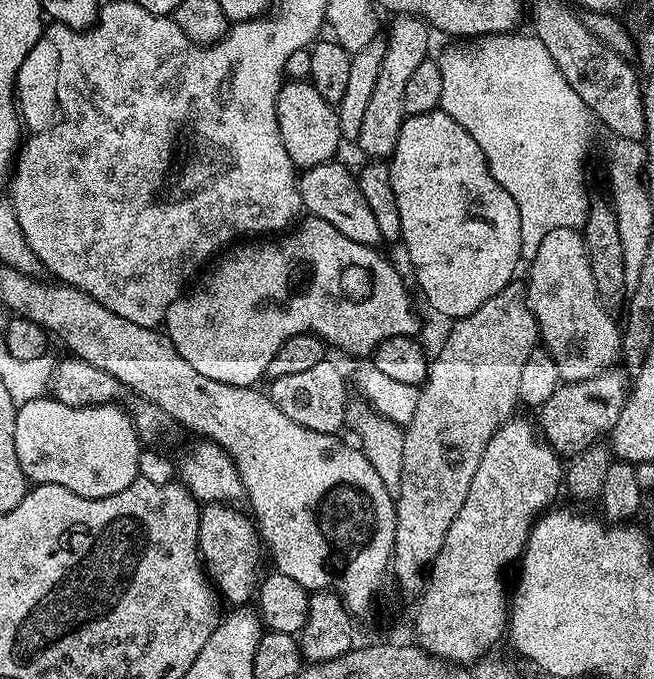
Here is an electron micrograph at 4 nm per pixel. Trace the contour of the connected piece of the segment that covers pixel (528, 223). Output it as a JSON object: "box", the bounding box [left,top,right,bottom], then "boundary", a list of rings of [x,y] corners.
{"box":[438,34,592,262],"boundary":[[[501,34],[485,36],[473,48],[448,48],[438,63],[442,70],[442,102],[439,111],[445,112],[482,149],[490,174],[518,202],[522,222],[521,257],[530,262],[542,246],[542,238],[550,230],[579,229],[588,217],[590,195],[584,185],[584,163],[588,160],[588,147],[592,144],[592,112],[578,98],[574,86],[562,78],[562,70],[550,58],[550,50],[542,46],[535,34]]]}

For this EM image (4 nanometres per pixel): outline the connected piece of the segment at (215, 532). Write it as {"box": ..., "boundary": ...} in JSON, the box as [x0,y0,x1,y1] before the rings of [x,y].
{"box":[198,504,262,606],"boundary":[[[204,504],[198,522],[198,546],[212,587],[230,605],[244,606],[253,599],[258,587],[256,567],[260,564],[260,552],[262,556],[262,541],[253,517],[243,516],[236,508],[239,507],[232,504]]]}

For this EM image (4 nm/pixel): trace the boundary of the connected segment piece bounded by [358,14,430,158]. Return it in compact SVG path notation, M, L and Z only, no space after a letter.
M400 14L395 17L392 29L386 35L386 54L382 58L382 70L378 70L378 83L374 85L374 95L366 105L365 120L362 122L362 134L358 147L365 152L368 158L391 157L394 146L398 146L398 134L405 122L402 94L406 82L423 60L429 59L428 32L430 28L418 16Z

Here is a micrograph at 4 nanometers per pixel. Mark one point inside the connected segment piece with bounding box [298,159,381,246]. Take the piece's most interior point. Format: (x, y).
(330, 192)

